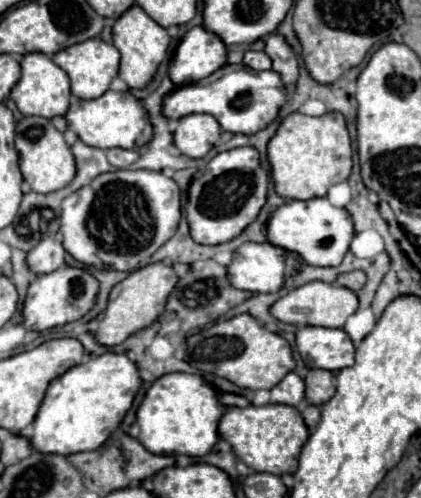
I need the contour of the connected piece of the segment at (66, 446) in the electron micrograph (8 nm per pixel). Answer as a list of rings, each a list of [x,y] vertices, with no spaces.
[[[108,351],[72,367],[68,373],[50,383],[34,419],[32,447],[40,453],[60,455],[98,449],[120,427],[136,393],[140,391],[140,385],[140,369],[124,353]]]

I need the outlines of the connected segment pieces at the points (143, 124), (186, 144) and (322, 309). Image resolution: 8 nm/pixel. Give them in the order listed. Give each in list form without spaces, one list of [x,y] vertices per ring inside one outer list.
[[[106,91],[102,97],[92,99],[92,101],[72,99],[72,105],[66,113],[66,121],[68,121],[68,127],[86,145],[98,147],[98,149],[104,149],[104,151],[114,149],[114,147],[138,149],[138,147],[148,145],[154,137],[154,127],[148,121],[146,107],[130,91],[124,91],[124,93]]]
[[[194,113],[180,119],[174,131],[174,145],[182,155],[202,159],[210,147],[218,141],[220,123],[208,113]]]
[[[312,281],[302,287],[292,289],[286,297],[272,305],[272,315],[284,323],[292,325],[320,325],[320,327],[344,327],[346,319],[358,309],[358,297],[354,291],[342,285],[328,285],[322,281]]]

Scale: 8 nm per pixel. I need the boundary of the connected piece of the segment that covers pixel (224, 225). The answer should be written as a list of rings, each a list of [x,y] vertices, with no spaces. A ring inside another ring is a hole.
[[[236,147],[218,153],[202,171],[196,171],[190,191],[186,217],[194,241],[220,245],[236,239],[260,213],[268,197],[268,171],[260,163],[260,153],[252,147]]]

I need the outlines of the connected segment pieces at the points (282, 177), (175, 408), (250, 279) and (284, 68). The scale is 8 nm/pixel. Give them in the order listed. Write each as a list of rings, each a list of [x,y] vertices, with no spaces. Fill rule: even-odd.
[[[302,113],[288,115],[268,143],[268,161],[272,165],[274,187],[286,199],[324,197],[330,185],[348,181],[352,173],[352,141],[342,113],[310,117]]]
[[[168,373],[162,375],[142,399],[136,423],[140,425],[138,441],[152,453],[168,453],[168,455],[188,455],[188,457],[204,457],[212,451],[212,447],[220,441],[218,423],[226,411],[226,405],[220,401],[220,391],[214,389],[210,383],[206,383],[200,375],[192,373]]]
[[[244,243],[236,249],[234,259],[228,267],[228,275],[232,277],[232,285],[236,285],[236,289],[254,293],[276,293],[282,289],[284,279],[292,277],[300,269],[300,265],[302,259],[298,257],[298,253],[286,251],[272,243]]]
[[[270,33],[266,37],[266,55],[272,59],[272,69],[282,75],[284,85],[296,83],[298,79],[298,59],[294,49],[286,43],[284,35]]]

